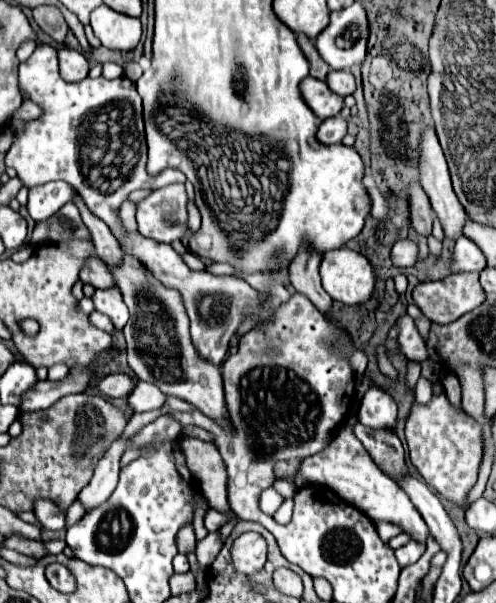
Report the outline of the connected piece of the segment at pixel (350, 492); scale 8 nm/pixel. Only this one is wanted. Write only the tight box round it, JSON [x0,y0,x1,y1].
[295,425,429,541]

